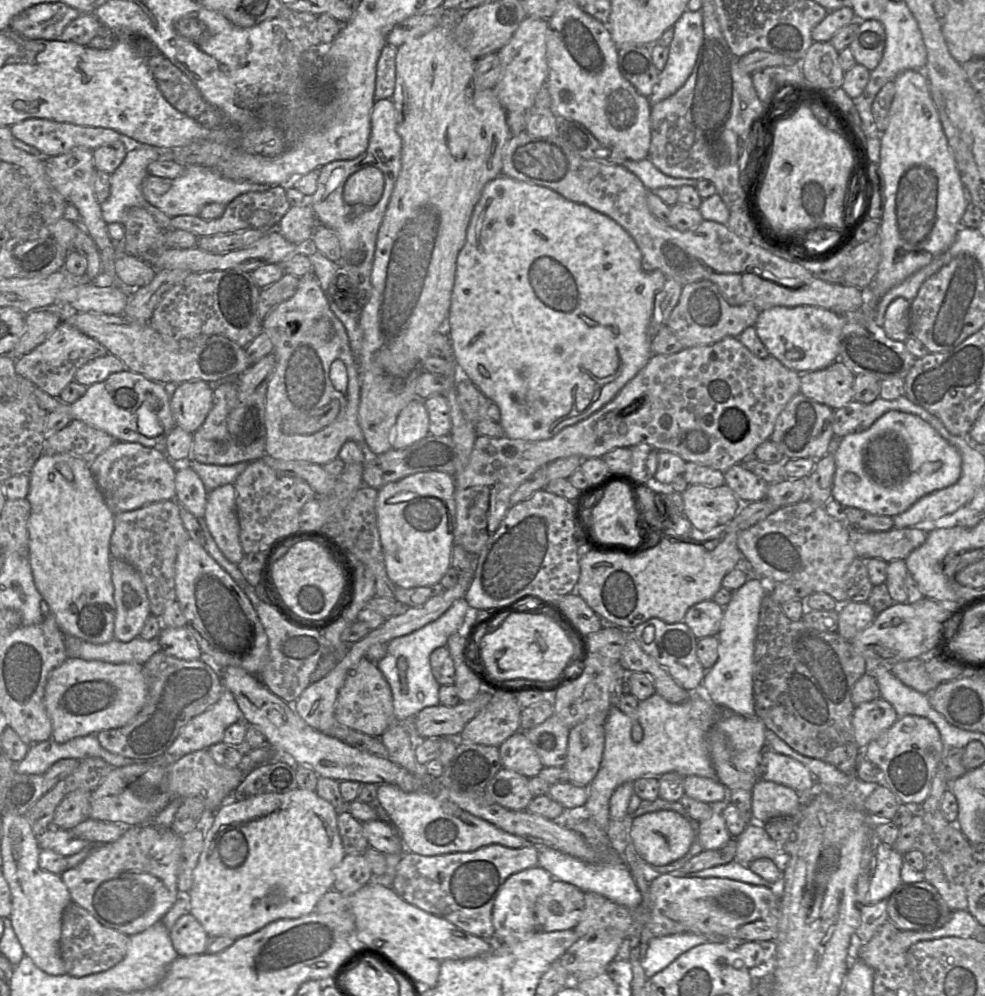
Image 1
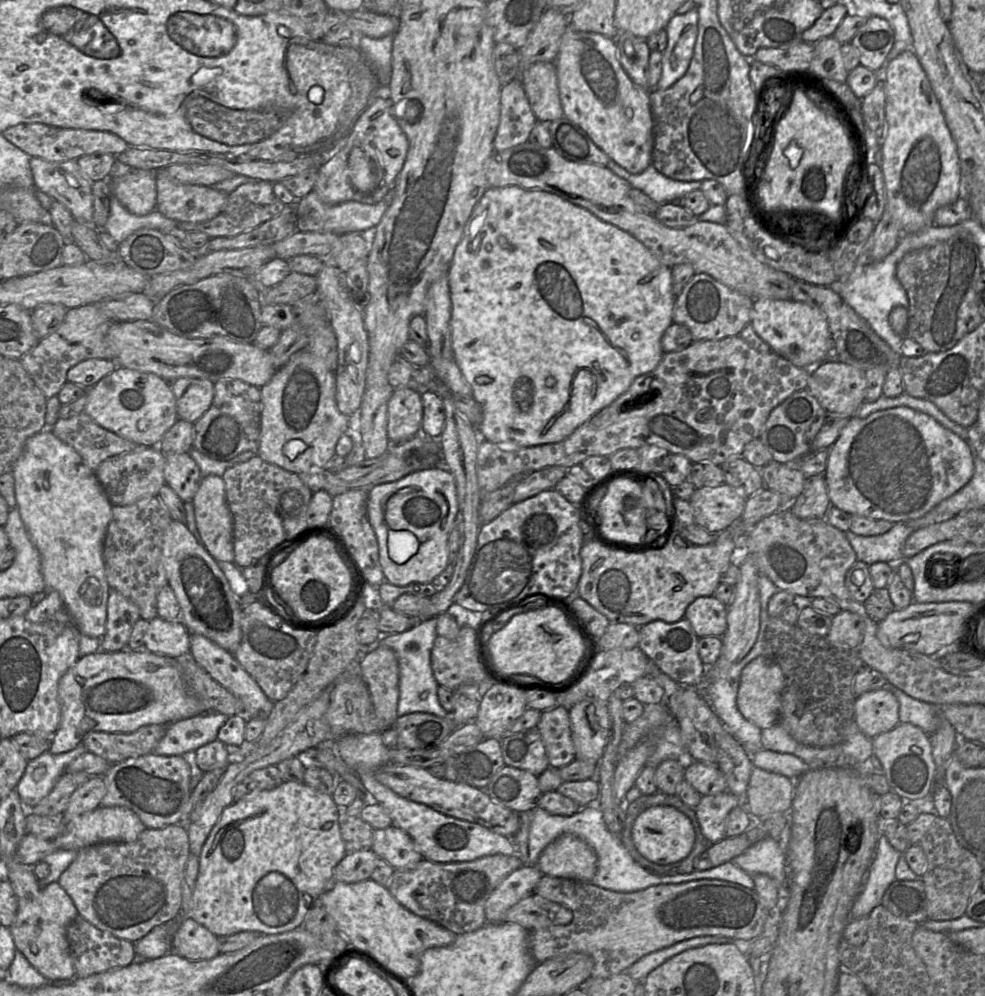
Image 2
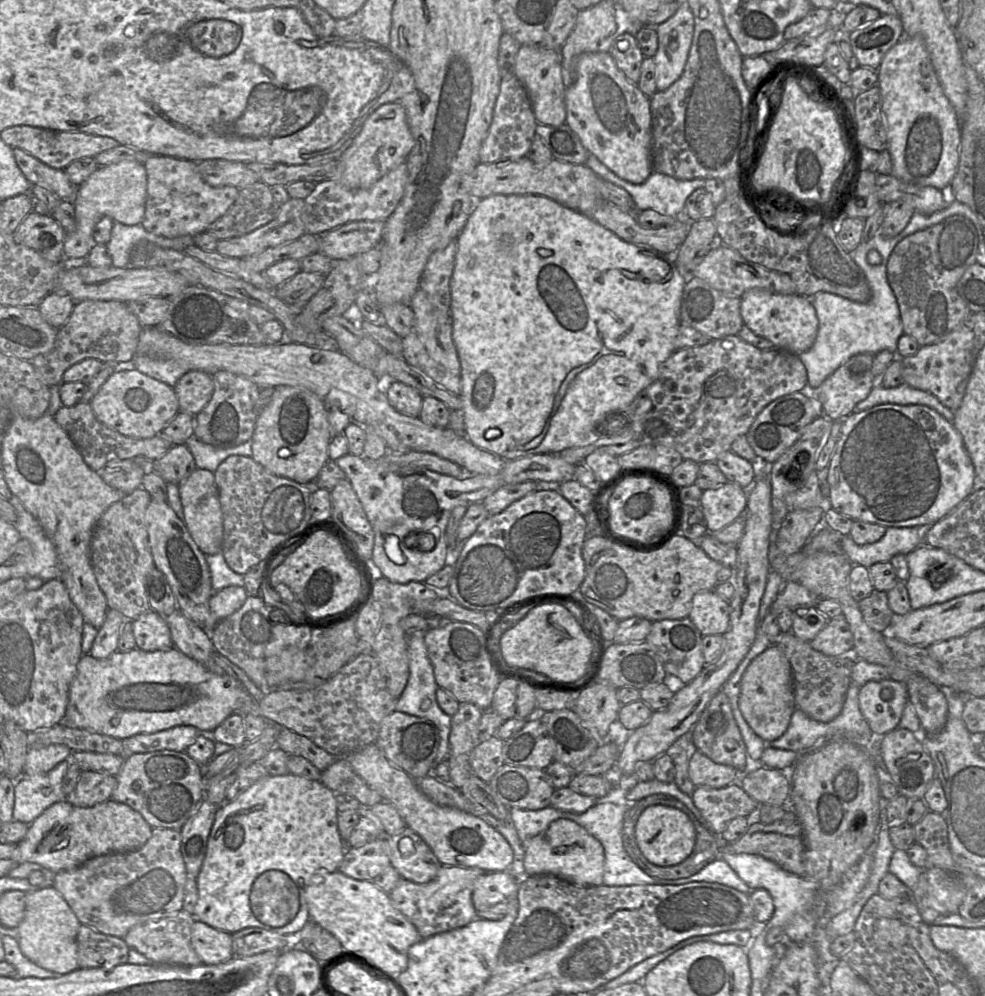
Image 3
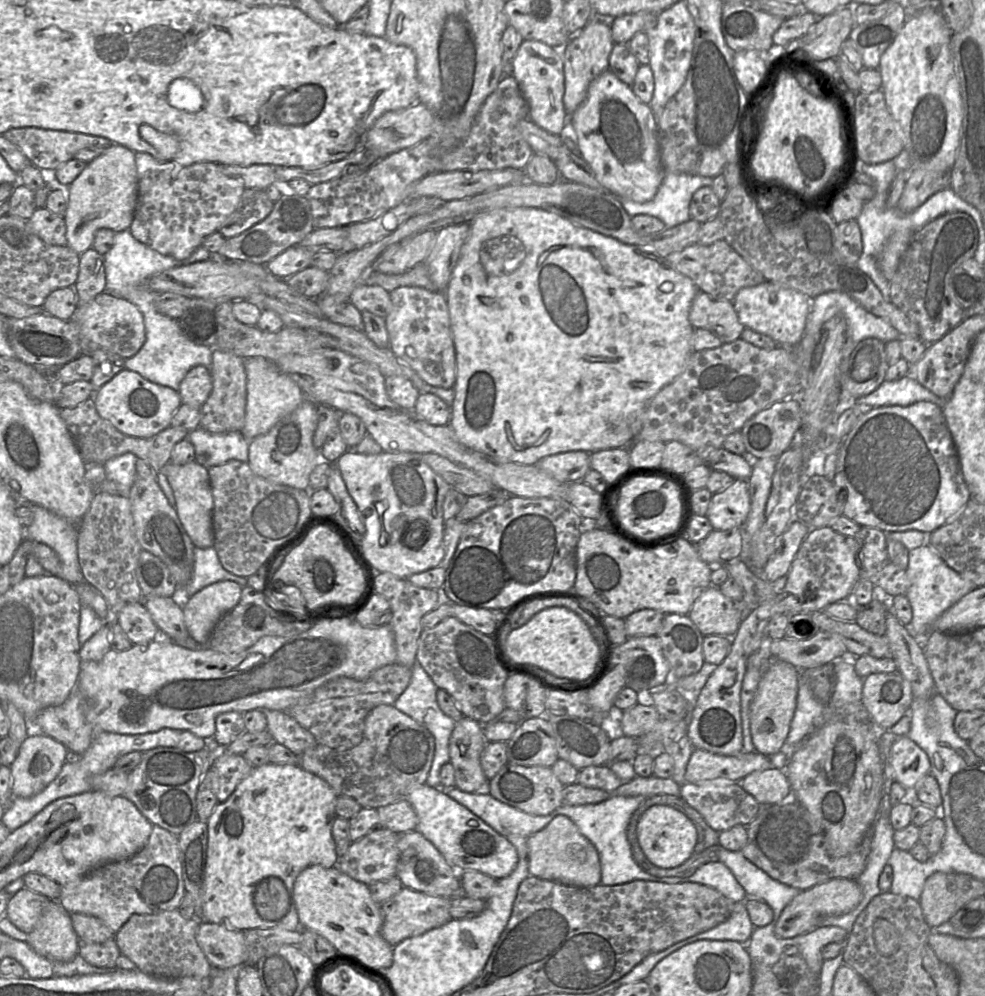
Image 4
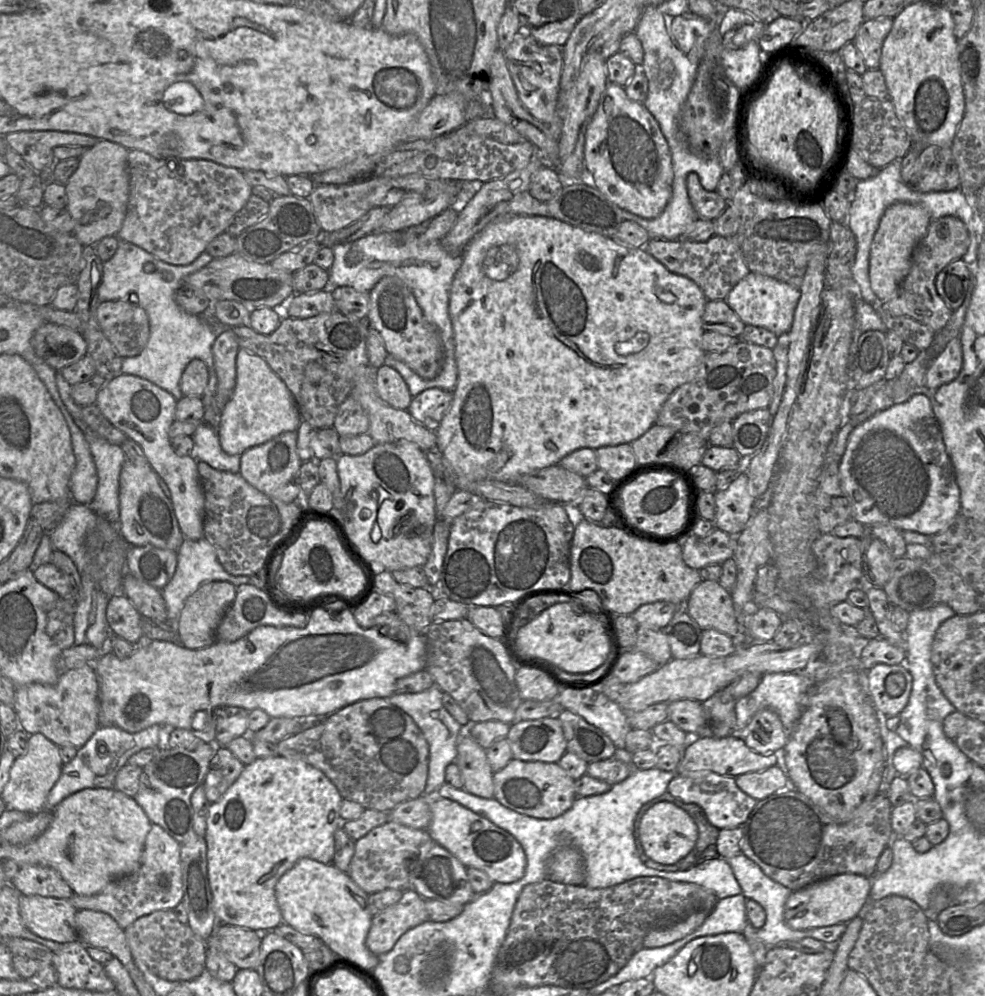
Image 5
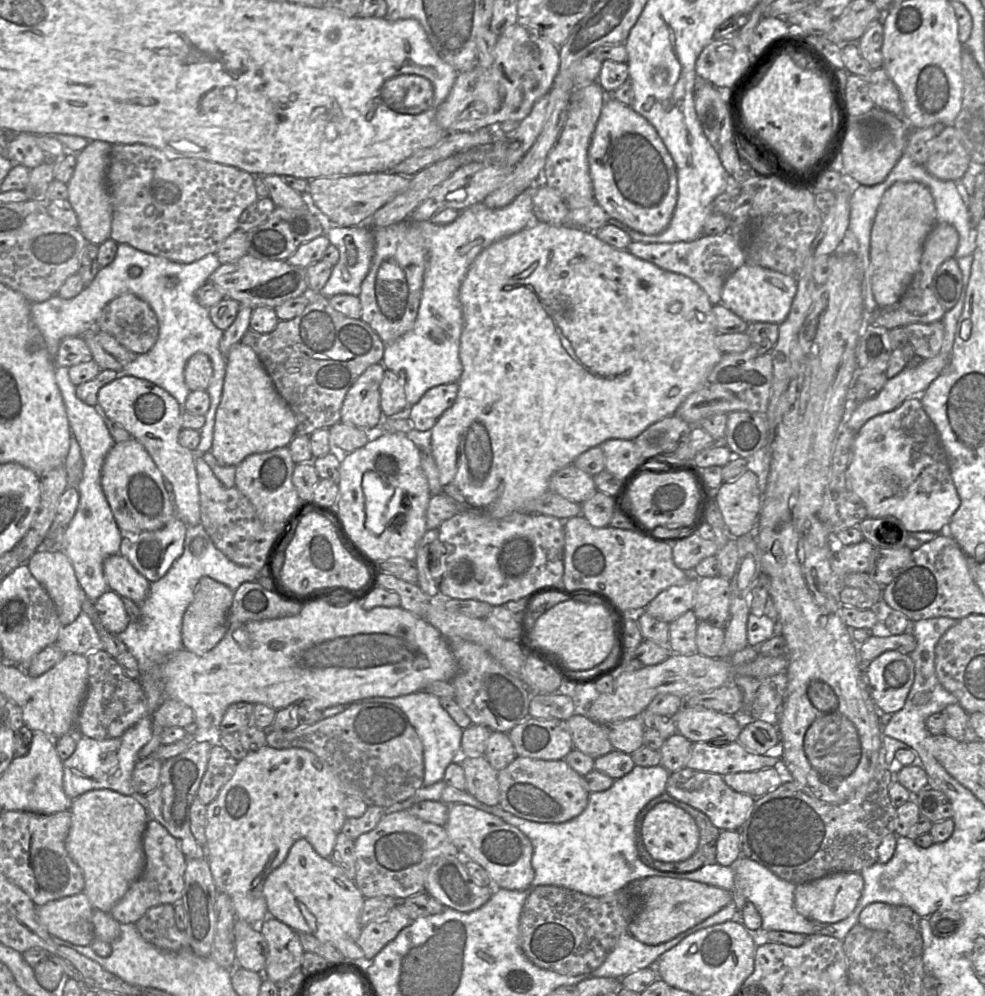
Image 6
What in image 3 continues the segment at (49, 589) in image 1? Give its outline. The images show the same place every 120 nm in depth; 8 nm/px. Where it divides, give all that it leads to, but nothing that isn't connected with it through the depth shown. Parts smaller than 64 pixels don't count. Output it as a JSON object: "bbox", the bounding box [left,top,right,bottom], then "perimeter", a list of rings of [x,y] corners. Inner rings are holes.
{"bbox":[1,413,126,629],"perimeter":[[[48,413],[38,419],[16,418],[11,422],[2,441],[1,468],[12,494],[21,500],[53,542],[58,557],[59,579],[64,582],[72,602],[84,621],[99,629],[109,608],[90,561],[92,530],[103,513],[126,494],[109,486],[97,471],[85,463],[68,434],[55,421],[54,416]]]}

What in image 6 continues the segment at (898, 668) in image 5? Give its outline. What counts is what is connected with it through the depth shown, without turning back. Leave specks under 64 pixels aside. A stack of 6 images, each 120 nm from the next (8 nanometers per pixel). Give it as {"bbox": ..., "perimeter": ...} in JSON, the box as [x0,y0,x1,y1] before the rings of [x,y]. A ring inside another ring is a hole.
{"bbox":[866,651,915,714],"perimeter":[[[886,651],[873,659],[866,669],[866,680],[875,705],[894,714],[903,708],[915,679],[910,655]]]}

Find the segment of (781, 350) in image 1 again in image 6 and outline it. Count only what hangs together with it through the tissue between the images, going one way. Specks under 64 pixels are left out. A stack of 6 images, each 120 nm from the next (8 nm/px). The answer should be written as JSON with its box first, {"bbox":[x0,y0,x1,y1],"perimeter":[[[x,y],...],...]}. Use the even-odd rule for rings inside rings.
{"bbox":[721,263,797,325],"perimeter":[[[745,263],[725,282],[721,303],[748,323],[771,322],[780,325],[789,314],[797,292],[797,281],[780,272]]]}

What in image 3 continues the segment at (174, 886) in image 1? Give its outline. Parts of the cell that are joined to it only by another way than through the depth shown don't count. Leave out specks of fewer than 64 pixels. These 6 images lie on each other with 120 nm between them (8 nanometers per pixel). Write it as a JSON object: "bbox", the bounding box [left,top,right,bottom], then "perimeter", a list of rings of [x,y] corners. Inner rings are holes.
{"bbox":[52,828,187,939],"perimeter":[[[152,828],[151,837],[141,848],[96,856],[75,869],[56,873],[52,887],[65,899],[81,925],[123,939],[135,925],[160,920],[182,911],[187,878],[181,853],[180,830]]]}

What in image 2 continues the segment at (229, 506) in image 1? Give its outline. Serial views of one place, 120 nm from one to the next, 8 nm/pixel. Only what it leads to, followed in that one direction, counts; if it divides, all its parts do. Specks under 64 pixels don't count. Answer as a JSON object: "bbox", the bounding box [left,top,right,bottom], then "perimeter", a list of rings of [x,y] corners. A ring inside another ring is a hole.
{"bbox":[192,475,233,562],"perimeter":[[[216,475],[202,477],[192,503],[194,506],[196,526],[201,542],[206,550],[217,562],[233,562],[233,518],[227,504],[225,483],[222,477]]]}

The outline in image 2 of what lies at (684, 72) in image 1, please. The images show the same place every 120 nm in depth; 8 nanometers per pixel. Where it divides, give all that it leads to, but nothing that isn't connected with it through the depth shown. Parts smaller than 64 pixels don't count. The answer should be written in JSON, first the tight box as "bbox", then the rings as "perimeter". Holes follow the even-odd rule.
{"bbox":[650,8,698,90],"perimeter":[[[696,8],[670,19],[665,27],[668,43],[663,51],[661,77],[656,88],[650,90],[665,90],[685,75],[694,54],[698,19]]]}

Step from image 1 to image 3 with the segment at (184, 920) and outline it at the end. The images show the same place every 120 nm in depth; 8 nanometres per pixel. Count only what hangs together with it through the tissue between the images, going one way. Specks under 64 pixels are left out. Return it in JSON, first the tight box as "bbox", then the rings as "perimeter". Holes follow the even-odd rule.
{"bbox":[192,920,235,965],"perimeter":[[[195,920],[192,926],[192,945],[205,965],[217,965],[235,957],[232,934]]]}

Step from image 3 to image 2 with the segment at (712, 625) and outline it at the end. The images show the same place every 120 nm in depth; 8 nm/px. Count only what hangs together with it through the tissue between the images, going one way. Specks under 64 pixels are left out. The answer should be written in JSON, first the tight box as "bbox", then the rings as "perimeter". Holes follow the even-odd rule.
{"bbox":[685,595,728,637],"perimeter":[[[714,595],[699,597],[687,608],[685,618],[700,637],[722,637],[728,627],[728,605]]]}

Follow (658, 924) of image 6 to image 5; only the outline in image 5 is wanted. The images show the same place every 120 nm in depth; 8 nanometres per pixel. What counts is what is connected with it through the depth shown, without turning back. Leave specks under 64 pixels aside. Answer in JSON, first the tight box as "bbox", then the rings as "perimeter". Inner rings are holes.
{"bbox":[644,913,709,948],"perimeter":[[[694,913],[667,928],[653,929],[644,938],[645,948],[657,948],[682,939],[700,927],[709,915]]]}

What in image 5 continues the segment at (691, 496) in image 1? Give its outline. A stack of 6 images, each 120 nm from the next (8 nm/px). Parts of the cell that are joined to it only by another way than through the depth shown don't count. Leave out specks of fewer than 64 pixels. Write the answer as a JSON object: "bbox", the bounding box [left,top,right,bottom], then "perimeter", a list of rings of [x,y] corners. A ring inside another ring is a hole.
{"bbox":[714,472,755,536],"perimeter":[[[746,472],[740,473],[728,486],[716,491],[714,497],[716,528],[732,536],[738,536],[754,514],[755,499],[751,494]]]}

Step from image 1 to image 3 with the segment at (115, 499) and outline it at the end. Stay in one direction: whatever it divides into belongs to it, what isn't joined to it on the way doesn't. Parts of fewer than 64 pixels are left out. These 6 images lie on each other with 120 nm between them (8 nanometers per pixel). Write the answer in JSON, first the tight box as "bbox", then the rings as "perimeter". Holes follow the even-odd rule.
{"bbox":[97,458,146,495],"perimeter":[[[132,458],[112,460],[97,471],[100,477],[111,487],[126,495],[141,488],[146,470],[136,464]]]}

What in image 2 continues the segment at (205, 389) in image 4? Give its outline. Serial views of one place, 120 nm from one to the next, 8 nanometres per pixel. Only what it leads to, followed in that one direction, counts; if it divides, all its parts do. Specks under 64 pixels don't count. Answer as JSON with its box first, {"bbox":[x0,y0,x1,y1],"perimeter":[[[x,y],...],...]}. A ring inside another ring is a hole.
{"bbox":[172,377,214,424],"perimeter":[[[196,377],[177,378],[173,381],[172,392],[178,419],[194,424],[212,404],[214,383]]]}

